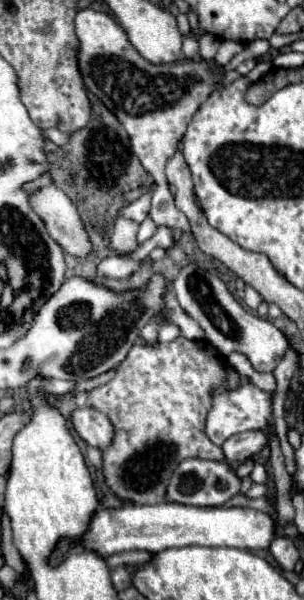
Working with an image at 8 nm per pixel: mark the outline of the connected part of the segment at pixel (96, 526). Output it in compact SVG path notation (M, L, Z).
M159 503L159 505L129 505L129 507L121 507L121 509L99 509L89 525L89 531L83 535L83 543L85 547L93 549L97 555L101 557L109 557L113 553L121 553L121 551L151 551L151 553L159 553L163 549L171 549L171 547L187 547L187 545L205 545L205 547L237 547L237 549L267 549L271 545L275 537L275 521L263 513L263 511L255 511L255 509L249 509L249 507L233 507L233 509L227 509L227 507L189 507L189 505L181 505L181 503Z

